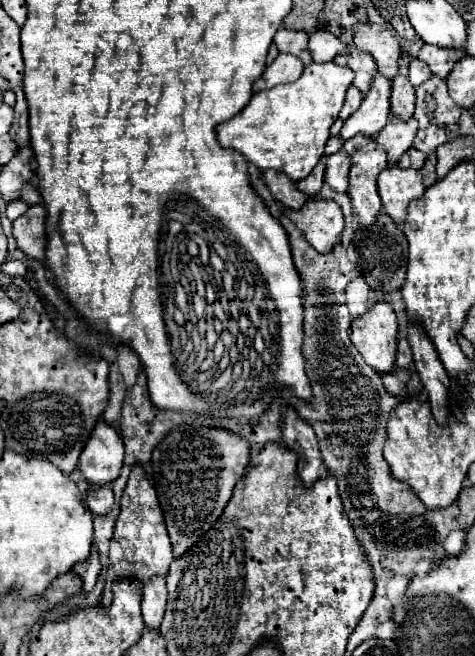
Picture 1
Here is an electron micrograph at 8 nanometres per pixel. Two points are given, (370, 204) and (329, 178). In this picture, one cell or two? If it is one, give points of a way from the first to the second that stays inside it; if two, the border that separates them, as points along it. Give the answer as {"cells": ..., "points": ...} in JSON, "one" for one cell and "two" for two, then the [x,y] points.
{"cells":"two","points":[[343,149],[348,153],[348,156],[351,160],[351,168],[349,171],[349,188],[347,193]]}

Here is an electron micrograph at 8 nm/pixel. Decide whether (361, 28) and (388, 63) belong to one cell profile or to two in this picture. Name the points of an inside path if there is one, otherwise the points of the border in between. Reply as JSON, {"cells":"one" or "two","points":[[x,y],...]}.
{"cells":"one","points":[[378,45]]}

